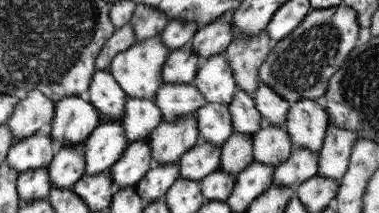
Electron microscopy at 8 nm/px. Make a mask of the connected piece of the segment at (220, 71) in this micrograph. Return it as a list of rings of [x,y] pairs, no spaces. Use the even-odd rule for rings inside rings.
[[[224,53],[199,62],[191,83],[209,103],[231,103],[236,85]]]

